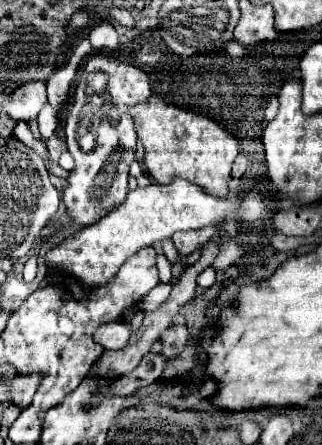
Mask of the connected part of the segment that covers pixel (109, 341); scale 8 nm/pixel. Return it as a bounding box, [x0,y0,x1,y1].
[94,321,130,349]

